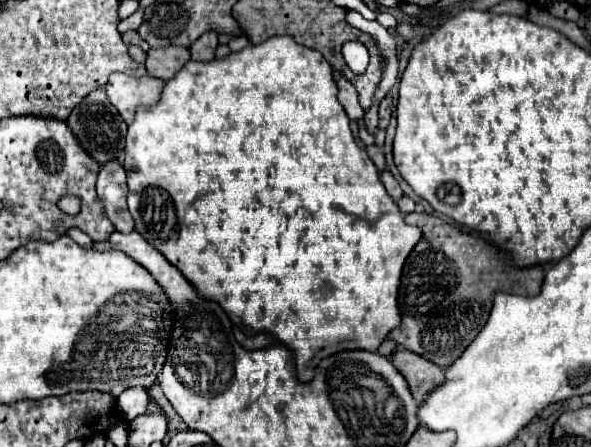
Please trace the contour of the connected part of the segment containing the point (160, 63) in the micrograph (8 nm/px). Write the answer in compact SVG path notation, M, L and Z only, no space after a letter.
M165 46L165 48L151 48L147 52L147 72L149 76L169 80L177 74L177 70L183 68L183 64L189 60L189 48L181 46Z

